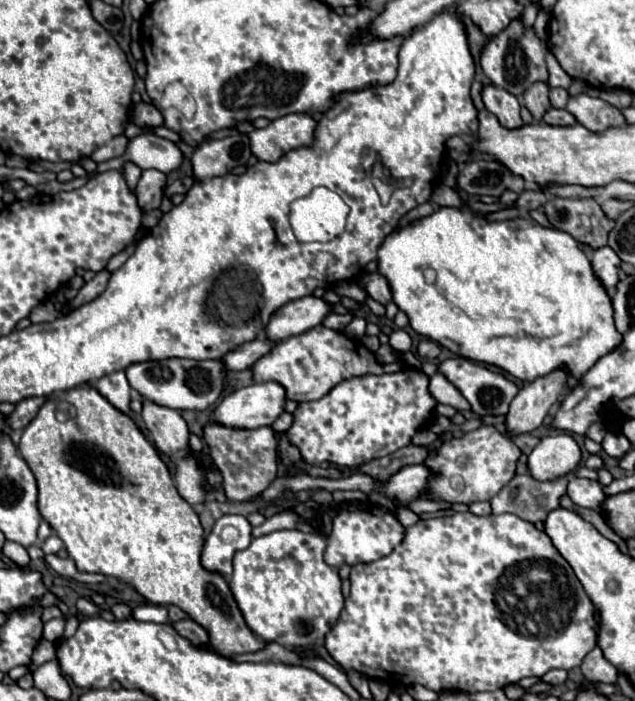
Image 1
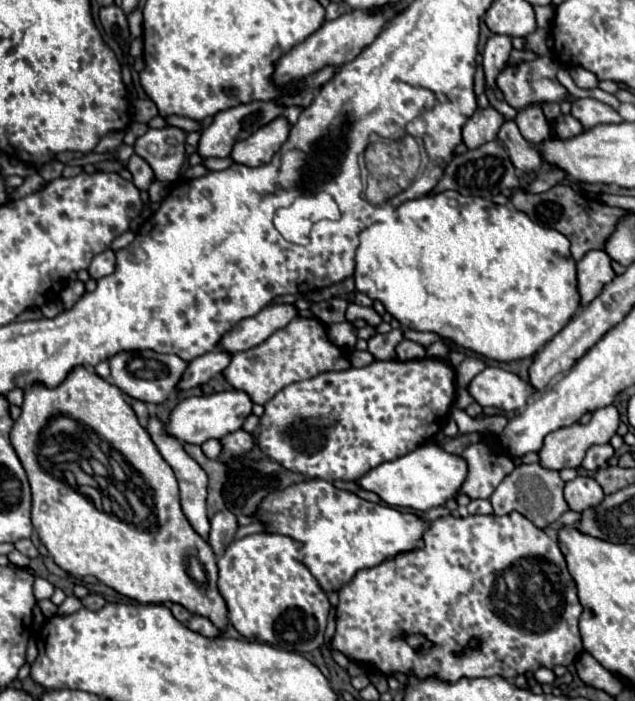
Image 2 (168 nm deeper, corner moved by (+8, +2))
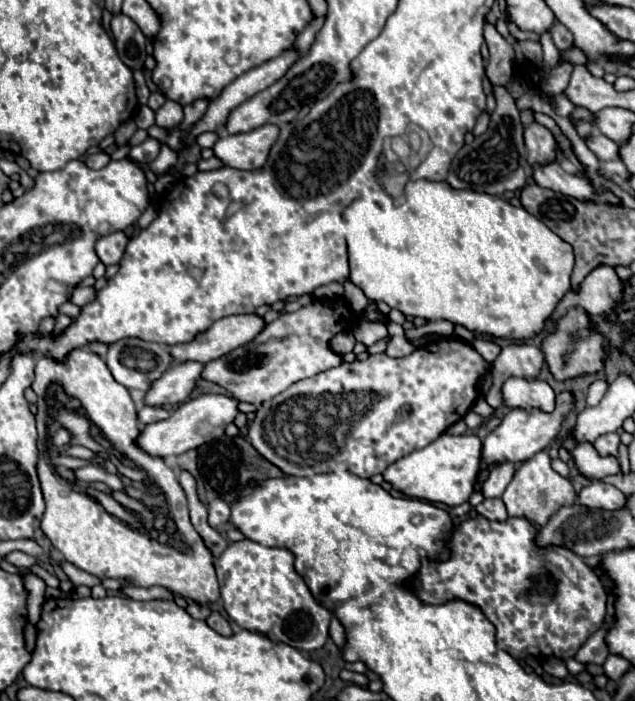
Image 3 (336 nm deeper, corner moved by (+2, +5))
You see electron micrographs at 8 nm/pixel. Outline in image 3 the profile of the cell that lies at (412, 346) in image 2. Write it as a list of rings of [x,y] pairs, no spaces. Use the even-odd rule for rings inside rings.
[[[389,324],[389,344],[387,344],[387,350],[385,354],[391,356],[391,358],[399,358],[399,356],[409,356],[415,348],[405,340],[405,332],[401,326],[395,326],[395,324]]]

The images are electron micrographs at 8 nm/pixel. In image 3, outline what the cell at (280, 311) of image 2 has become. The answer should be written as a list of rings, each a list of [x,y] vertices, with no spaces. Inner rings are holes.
[[[255,314],[225,316],[217,320],[211,328],[197,334],[189,344],[171,346],[171,356],[177,362],[201,362],[207,364],[225,356],[227,352],[247,344],[265,328],[263,318]]]

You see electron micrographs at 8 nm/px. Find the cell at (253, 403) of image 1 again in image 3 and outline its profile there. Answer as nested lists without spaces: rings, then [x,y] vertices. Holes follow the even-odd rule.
[[[201,394],[183,406],[179,406],[171,418],[147,424],[141,434],[137,436],[137,446],[147,452],[149,456],[157,458],[167,458],[167,456],[179,456],[187,450],[199,448],[201,444],[221,438],[225,434],[225,426],[235,420],[237,416],[237,400],[229,396],[219,396],[219,394]]]

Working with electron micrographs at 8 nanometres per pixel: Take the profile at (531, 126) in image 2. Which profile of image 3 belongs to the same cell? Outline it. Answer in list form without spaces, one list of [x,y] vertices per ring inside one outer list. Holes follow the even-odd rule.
[[[531,124],[529,128],[525,128],[525,146],[527,146],[527,162],[529,166],[537,166],[537,164],[549,164],[549,162],[555,162],[557,154],[555,154],[555,148],[557,148],[557,142],[553,138],[553,134],[543,128],[541,124]]]

